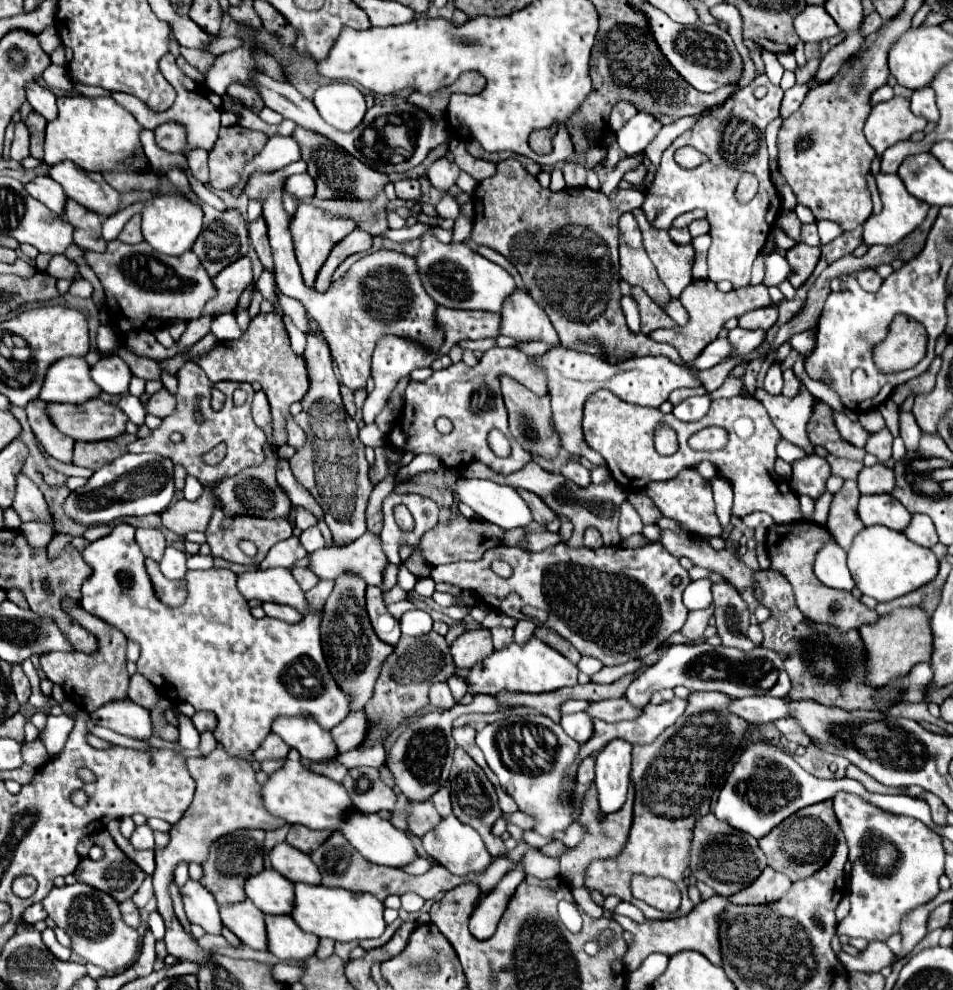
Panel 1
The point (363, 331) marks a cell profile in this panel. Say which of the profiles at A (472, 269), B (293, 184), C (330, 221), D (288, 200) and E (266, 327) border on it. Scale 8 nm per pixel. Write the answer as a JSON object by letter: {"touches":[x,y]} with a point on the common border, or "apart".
{"A":{"touches":[422,284]},"B":{"touches":[296,173]},"C":{"touches":[295,256]},"D":{"touches":[282,206]},"E":"apart"}

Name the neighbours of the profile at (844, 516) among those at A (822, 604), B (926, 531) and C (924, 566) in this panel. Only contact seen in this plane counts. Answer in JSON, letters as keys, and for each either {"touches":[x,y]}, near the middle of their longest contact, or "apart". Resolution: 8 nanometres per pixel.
{"A":{"touches":[829,532]},"B":"apart","C":{"touches":[853,538]}}

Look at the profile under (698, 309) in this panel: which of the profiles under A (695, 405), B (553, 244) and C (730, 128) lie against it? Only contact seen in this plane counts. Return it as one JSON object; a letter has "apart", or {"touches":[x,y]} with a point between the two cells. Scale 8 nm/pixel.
{"A":"apart","B":{"touches":[667,344]},"C":{"touches":[741,287]}}

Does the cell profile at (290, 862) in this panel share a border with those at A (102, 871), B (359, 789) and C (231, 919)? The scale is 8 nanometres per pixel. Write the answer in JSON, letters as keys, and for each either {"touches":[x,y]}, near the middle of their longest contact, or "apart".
{"A":"apart","B":"apart","C":"apart"}

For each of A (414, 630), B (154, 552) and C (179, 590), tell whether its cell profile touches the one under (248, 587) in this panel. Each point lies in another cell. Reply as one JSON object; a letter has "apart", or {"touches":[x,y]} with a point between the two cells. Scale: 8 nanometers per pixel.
{"A":"apart","B":"apart","C":"apart"}

